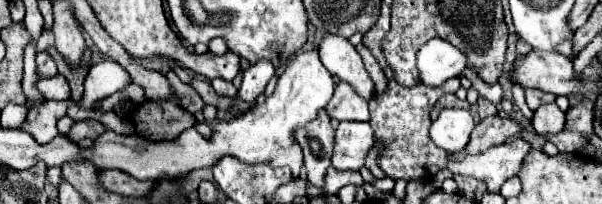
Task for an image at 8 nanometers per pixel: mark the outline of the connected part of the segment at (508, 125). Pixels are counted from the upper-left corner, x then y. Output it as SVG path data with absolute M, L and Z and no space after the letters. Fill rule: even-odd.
M488 116L480 124L476 124L476 128L472 130L468 148L464 148L456 154L450 154L448 158L450 160L462 160L464 156L480 154L480 152L484 152L496 144L506 142L510 136L514 136L518 132L520 132L520 126L516 120L502 118L502 116Z

